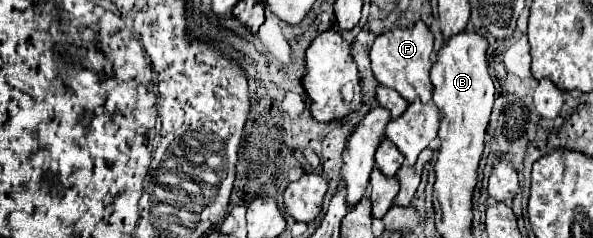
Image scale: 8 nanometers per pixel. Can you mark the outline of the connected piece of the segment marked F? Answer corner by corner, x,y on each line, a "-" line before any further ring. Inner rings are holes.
415,23
411,29
391,29
381,35
377,35
375,43
371,45
371,69
375,79
385,85
395,89
397,93
403,95
409,103
419,97
421,103
431,101
431,79
429,79
429,69
431,69
431,53
433,53
433,35
425,27
425,23

